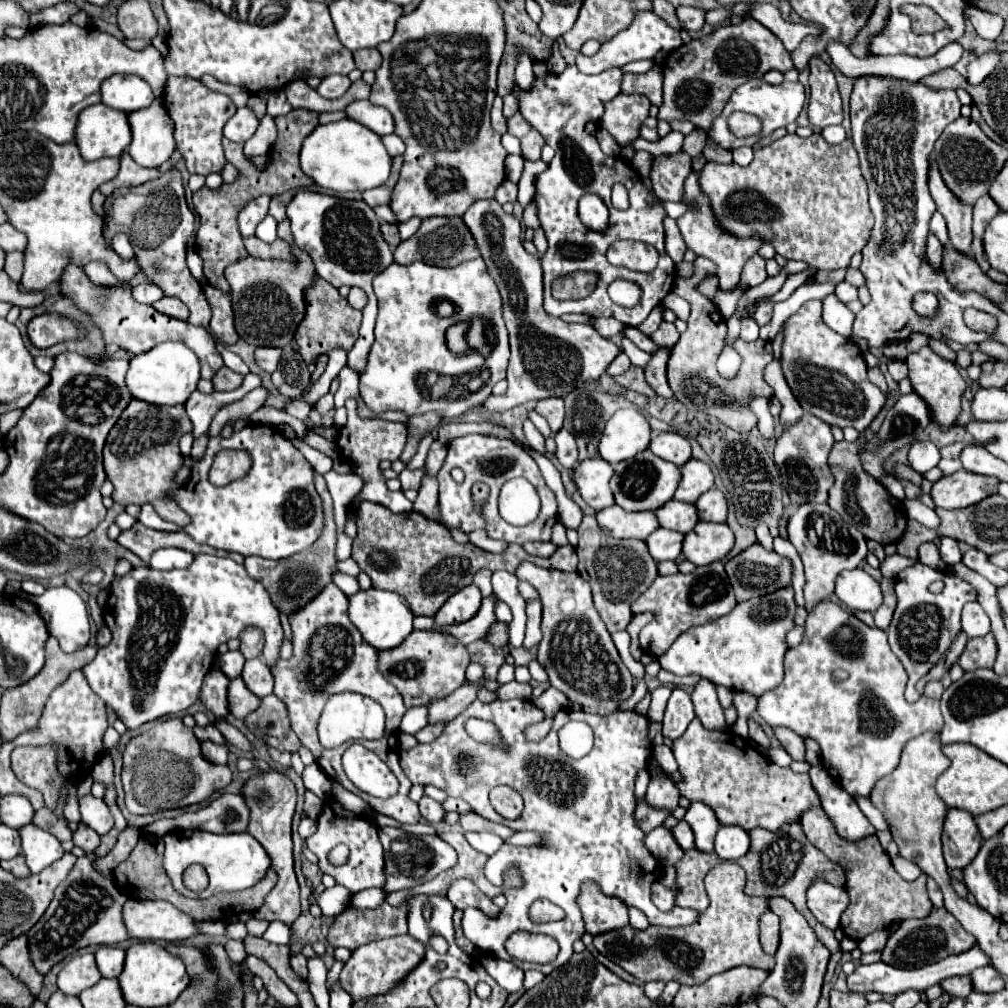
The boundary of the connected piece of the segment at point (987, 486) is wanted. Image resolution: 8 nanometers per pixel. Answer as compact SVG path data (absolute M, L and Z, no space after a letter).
M958 471L954 475L944 475L932 487L932 499L936 507L942 509L964 509L996 493L998 479L974 475L968 471Z

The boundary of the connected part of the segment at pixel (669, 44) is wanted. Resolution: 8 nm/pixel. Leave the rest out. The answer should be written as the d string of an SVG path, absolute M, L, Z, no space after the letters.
M640 11L636 13L632 25L626 31L620 31L614 39L610 39L608 43L604 43L600 47L600 51L594 57L586 57L582 53L578 53L576 57L576 67L582 73L602 73L604 69L610 67L622 67L630 61L640 61L640 59L654 59L654 55L658 51L674 51L676 47L682 45L680 33L676 29L672 29L664 19L660 19L656 13L652 11Z

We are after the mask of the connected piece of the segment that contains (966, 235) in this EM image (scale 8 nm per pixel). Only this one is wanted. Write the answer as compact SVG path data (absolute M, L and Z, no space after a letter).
M932 159L930 165L930 193L936 203L936 211L942 213L942 217L948 223L948 233L952 247L964 255L970 255L970 243L972 243L972 207L958 201L950 189L944 185L938 165Z

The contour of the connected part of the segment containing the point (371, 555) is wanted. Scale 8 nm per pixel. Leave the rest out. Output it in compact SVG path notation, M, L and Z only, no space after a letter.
M368 501L362 503L356 525L358 535L354 539L352 559L364 573L370 575L372 587L390 589L406 597L414 615L434 617L450 595L472 583L474 573L480 569L506 569L514 573L518 563L524 559L558 571L576 571L578 565L578 557L570 545L558 547L556 553L548 559L532 557L520 545L508 545L504 553L488 553L474 547L472 543L456 543L446 527L442 527L438 521L430 521L424 515L418 515L416 511L392 513L390 509Z

